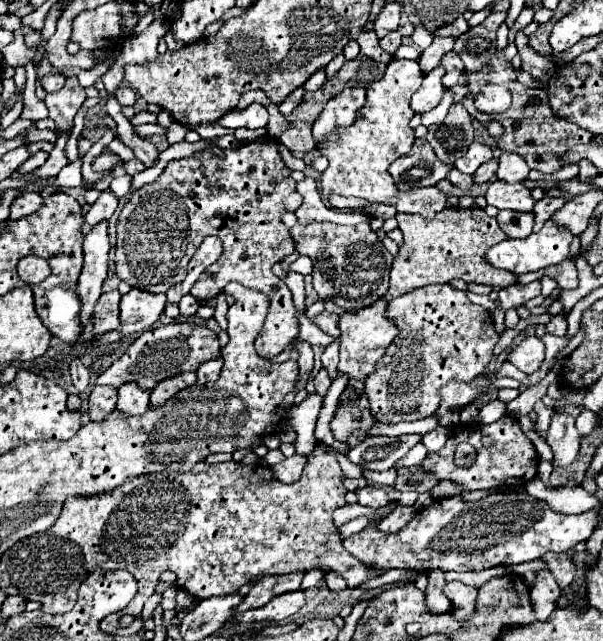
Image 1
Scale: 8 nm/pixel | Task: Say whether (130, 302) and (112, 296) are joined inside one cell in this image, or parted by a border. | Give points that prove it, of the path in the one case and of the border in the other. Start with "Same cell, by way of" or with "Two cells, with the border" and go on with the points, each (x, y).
Two cells, with the border (95, 335), (119, 329), (120, 300), (122, 296)

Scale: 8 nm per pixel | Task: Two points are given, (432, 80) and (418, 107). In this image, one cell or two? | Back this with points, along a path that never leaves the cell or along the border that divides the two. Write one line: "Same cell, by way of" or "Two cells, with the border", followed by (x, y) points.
Same cell, by way of (429, 94)

